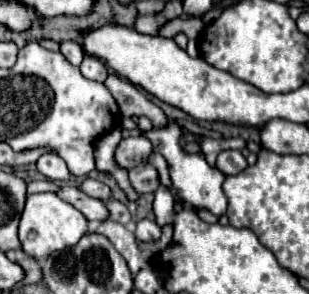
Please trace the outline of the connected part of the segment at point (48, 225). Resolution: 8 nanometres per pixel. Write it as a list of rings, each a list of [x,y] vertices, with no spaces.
[[[52,192],[28,196],[24,212],[20,216],[20,226],[18,226],[20,244],[28,256],[36,260],[46,260],[52,252],[62,252],[66,248],[76,246],[84,234],[86,234],[86,218],[74,206],[70,206],[68,202],[62,202]]]

